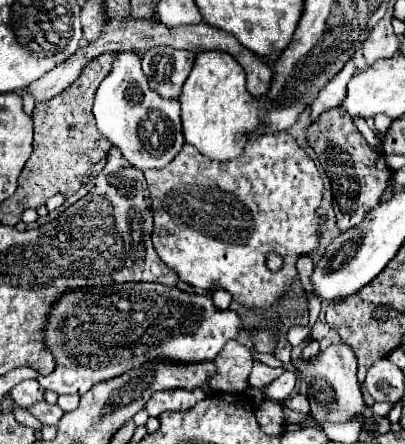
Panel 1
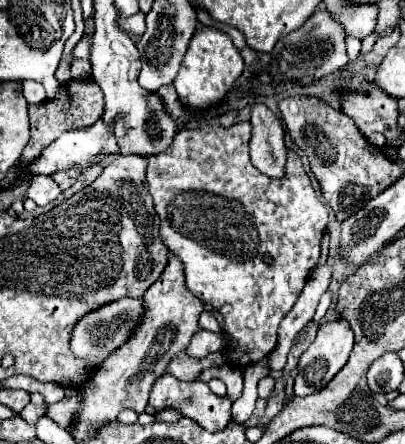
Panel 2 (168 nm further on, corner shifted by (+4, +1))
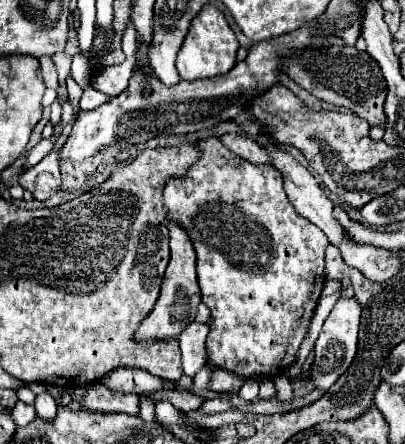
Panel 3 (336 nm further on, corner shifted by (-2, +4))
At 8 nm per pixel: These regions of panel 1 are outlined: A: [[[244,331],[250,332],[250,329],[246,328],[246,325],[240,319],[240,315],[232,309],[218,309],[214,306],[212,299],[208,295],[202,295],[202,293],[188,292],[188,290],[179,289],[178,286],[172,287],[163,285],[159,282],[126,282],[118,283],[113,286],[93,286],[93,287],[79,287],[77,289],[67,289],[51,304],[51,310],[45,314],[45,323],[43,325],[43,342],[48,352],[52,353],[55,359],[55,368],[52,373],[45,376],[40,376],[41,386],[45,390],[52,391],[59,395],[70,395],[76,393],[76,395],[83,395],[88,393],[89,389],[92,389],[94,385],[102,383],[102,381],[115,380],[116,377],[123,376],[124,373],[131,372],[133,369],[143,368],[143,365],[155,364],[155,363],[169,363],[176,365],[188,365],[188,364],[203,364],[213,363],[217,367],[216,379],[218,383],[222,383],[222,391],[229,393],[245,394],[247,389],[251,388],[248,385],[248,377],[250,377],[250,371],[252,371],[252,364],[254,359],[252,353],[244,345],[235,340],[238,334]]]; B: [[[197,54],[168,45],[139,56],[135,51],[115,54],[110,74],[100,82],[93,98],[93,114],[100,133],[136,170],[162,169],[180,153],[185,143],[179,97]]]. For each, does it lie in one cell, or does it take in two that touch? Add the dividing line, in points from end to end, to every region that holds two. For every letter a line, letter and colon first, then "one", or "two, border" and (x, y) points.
A: two, border (234, 340), (231, 339), (222, 348), (213, 362)
B: two, border (141, 56), (140, 68), (147, 81), (147, 85), (163, 98), (178, 100)

